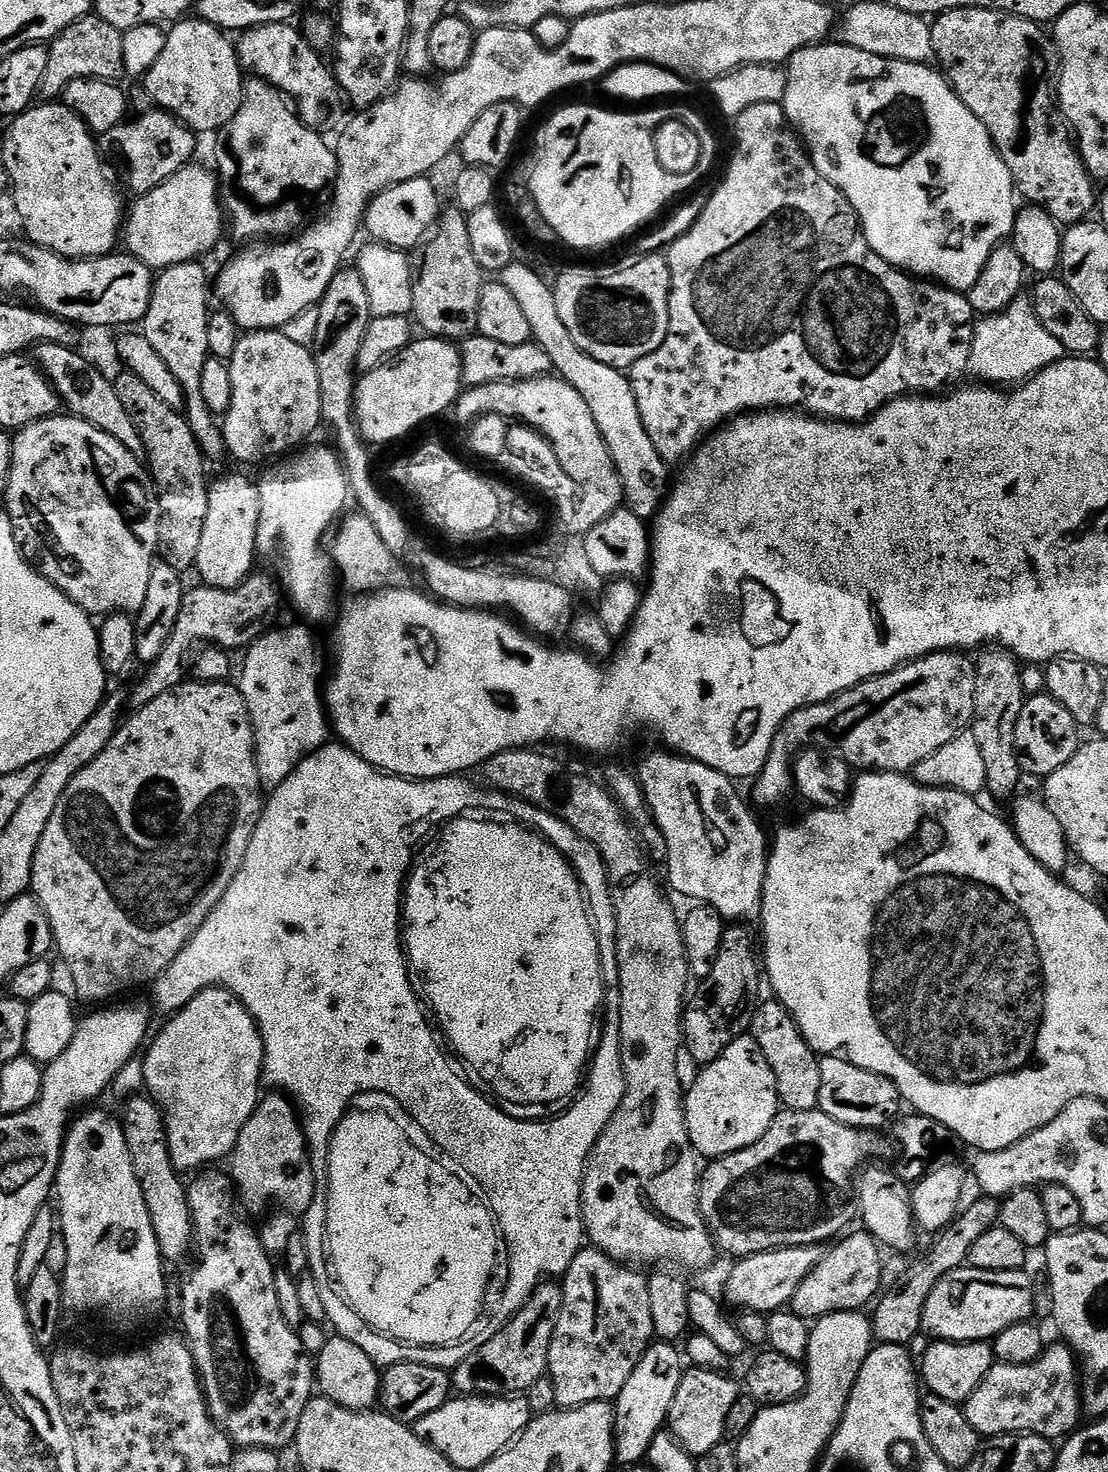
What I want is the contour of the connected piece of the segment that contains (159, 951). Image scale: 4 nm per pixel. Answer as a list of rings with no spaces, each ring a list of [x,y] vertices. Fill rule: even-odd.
[[[185,682],[131,714],[133,716],[129,720],[127,717],[116,729],[106,750],[102,750],[102,754],[98,754],[98,758],[94,758],[94,762],[86,766],[86,770],[79,772],[70,782],[66,794],[62,794],[50,822],[46,822],[46,834],[42,834],[42,842],[38,842],[32,866],[31,895],[35,896],[46,910],[52,927],[55,951],[60,951],[59,959],[68,964],[74,974],[79,999],[89,1000],[92,1006],[115,1001],[120,998],[115,996],[120,996],[131,988],[140,988],[143,984],[151,985],[167,970],[170,962],[178,958],[178,954],[190,942],[190,938],[194,938],[206,918],[210,918],[210,914],[220,905],[234,882],[246,858],[246,850],[250,846],[266,803],[256,761],[256,735],[252,729],[252,719],[235,683]]]

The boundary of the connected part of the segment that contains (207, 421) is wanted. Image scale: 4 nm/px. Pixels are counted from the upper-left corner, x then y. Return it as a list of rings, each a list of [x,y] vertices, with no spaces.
[[[203,263],[175,264],[163,269],[152,285],[152,301],[142,321],[146,342],[158,350],[162,362],[170,366],[174,378],[184,387],[188,425],[209,461],[225,455],[224,433],[217,417],[202,398],[202,366],[210,359],[208,350],[208,296],[210,300],[210,276],[204,273]]]

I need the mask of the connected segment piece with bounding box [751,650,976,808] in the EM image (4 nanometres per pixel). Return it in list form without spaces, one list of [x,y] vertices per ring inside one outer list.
[[[960,650],[951,652],[931,652],[921,660],[910,660],[901,668],[864,680],[858,686],[846,689],[832,700],[821,704],[811,704],[784,720],[770,754],[762,766],[760,775],[755,777],[751,799],[764,808],[780,804],[788,795],[793,795],[794,781],[792,767],[797,756],[805,748],[818,748],[831,752],[851,764],[856,770],[875,770],[877,772],[911,773],[923,760],[930,758],[934,750],[942,750],[946,742],[961,735],[971,725],[974,714],[974,682],[976,666],[971,655]]]

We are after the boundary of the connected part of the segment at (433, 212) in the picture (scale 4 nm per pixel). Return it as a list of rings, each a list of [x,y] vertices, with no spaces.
[[[419,176],[387,188],[370,201],[363,227],[372,235],[371,239],[375,243],[409,250],[416,243],[419,245],[435,229],[442,215],[442,207],[440,208],[440,196],[430,181],[428,176]]]

